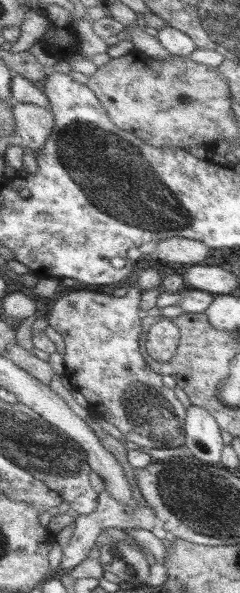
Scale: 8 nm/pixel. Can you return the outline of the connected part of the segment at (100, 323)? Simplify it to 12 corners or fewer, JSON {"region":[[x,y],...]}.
{"region":[[142,289],[43,314],[96,417],[144,449],[185,440],[186,408],[140,353]]}

